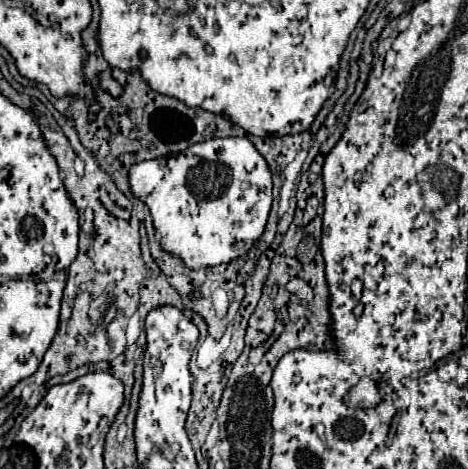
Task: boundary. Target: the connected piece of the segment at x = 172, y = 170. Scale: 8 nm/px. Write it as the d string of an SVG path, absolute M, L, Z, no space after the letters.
M213 138L193 144L179 154L137 162L129 168L129 186L133 196L147 204L155 232L161 236L161 248L181 258L191 270L227 264L247 254L263 234L271 208L271 172L249 138Z

